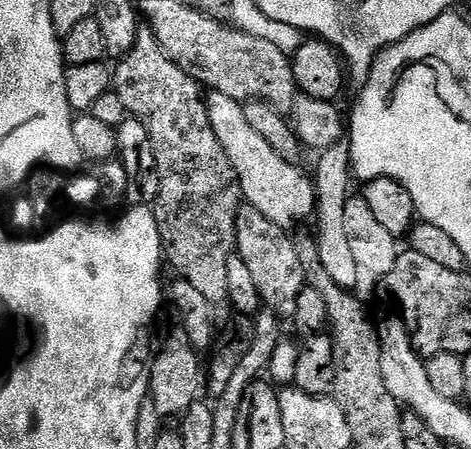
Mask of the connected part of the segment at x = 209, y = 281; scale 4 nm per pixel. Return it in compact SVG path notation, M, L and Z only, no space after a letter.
M150 31L140 32L139 38L135 40L135 45L127 52L127 56L122 58L113 69L113 91L121 95L121 103L125 103L128 114L134 120L139 121L149 131L149 139L155 148L155 162L159 168L159 197L154 201L155 218L159 224L159 234L163 240L163 255L166 264L172 265L197 292L204 302L211 307L228 304L227 292L229 291L229 259L236 256L236 241L238 239L239 210L241 208L241 194L239 189L238 177L234 173L233 164L229 161L229 155L225 153L225 148L221 147L217 135L209 121L209 111L205 100L204 90L199 82L193 80L181 67L177 67L175 61L170 61L167 53L159 45L159 40Z

